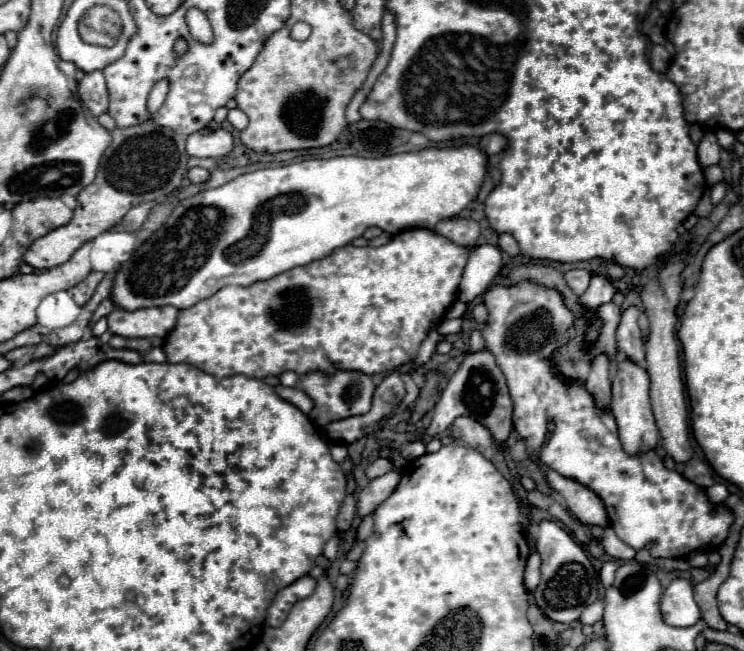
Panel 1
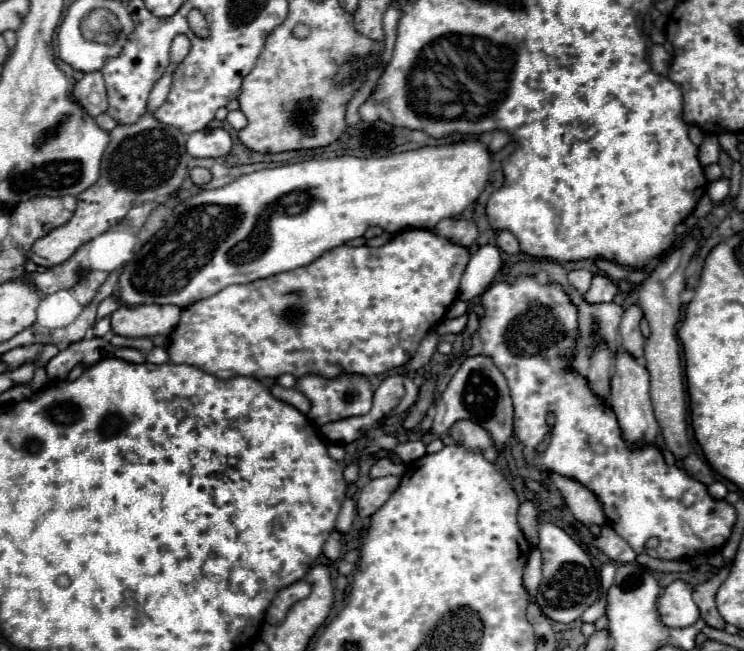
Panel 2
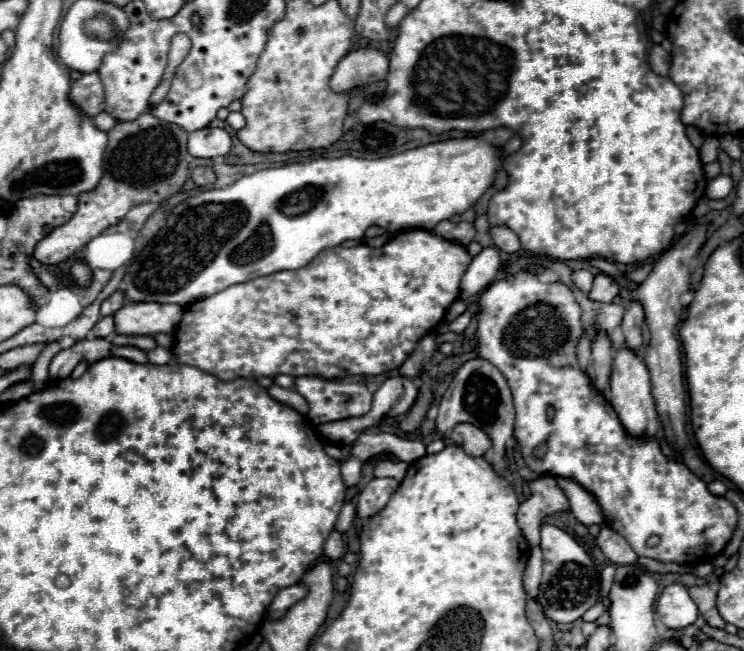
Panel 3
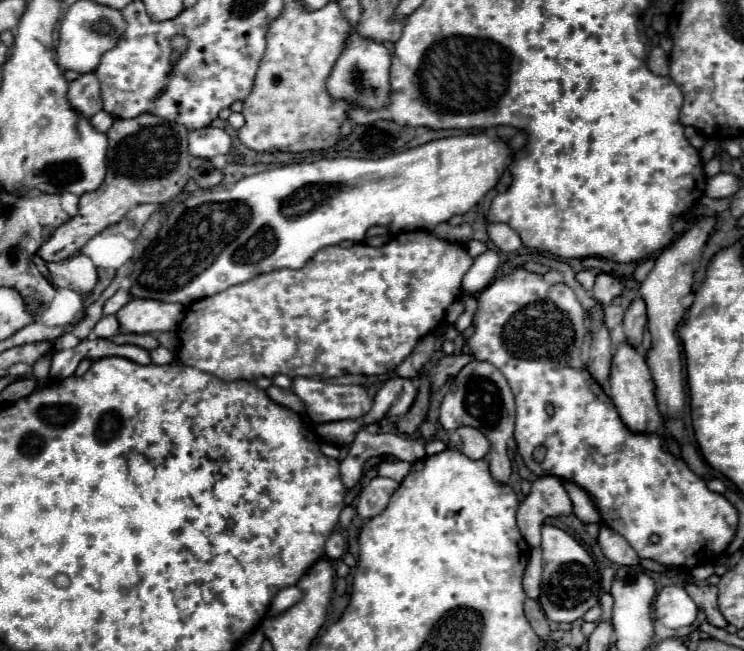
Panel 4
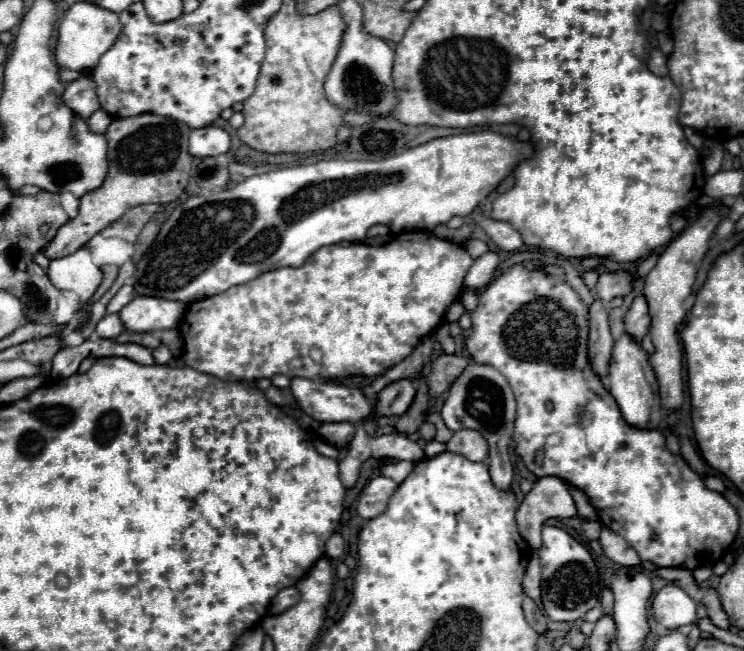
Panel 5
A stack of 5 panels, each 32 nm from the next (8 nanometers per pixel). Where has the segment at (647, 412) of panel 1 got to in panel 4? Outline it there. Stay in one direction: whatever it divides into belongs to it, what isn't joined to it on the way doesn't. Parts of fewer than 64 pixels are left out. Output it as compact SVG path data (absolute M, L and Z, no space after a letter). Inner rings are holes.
M628 340L620 342L612 356L612 370L610 370L610 398L614 400L620 418L624 424L634 432L656 432L662 424L662 414L656 402L656 384L652 382L650 368L646 364L646 356L640 354Z

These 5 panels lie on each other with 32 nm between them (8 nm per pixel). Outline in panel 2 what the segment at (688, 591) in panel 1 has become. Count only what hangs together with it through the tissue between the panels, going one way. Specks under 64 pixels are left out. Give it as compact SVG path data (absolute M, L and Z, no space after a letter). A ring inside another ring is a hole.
M682 580L672 582L658 600L660 620L668 628L686 628L698 620L698 606L692 600L690 586Z

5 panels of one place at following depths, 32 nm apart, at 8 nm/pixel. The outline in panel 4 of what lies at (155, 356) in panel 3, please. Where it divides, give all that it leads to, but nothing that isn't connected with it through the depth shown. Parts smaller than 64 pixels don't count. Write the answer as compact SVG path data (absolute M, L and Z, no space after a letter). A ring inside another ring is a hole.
M158 346L156 350L152 350L150 356L152 356L154 364L170 364L174 360L174 354L168 348L164 348L164 346Z

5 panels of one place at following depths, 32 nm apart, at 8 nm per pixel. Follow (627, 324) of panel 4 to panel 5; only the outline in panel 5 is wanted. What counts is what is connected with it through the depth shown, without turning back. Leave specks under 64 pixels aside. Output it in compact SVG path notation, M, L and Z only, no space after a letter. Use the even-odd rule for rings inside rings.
M638 294L624 318L624 330L634 340L640 342L644 338L644 334L650 330L650 322L652 322L652 318L648 314L648 300L642 294Z

